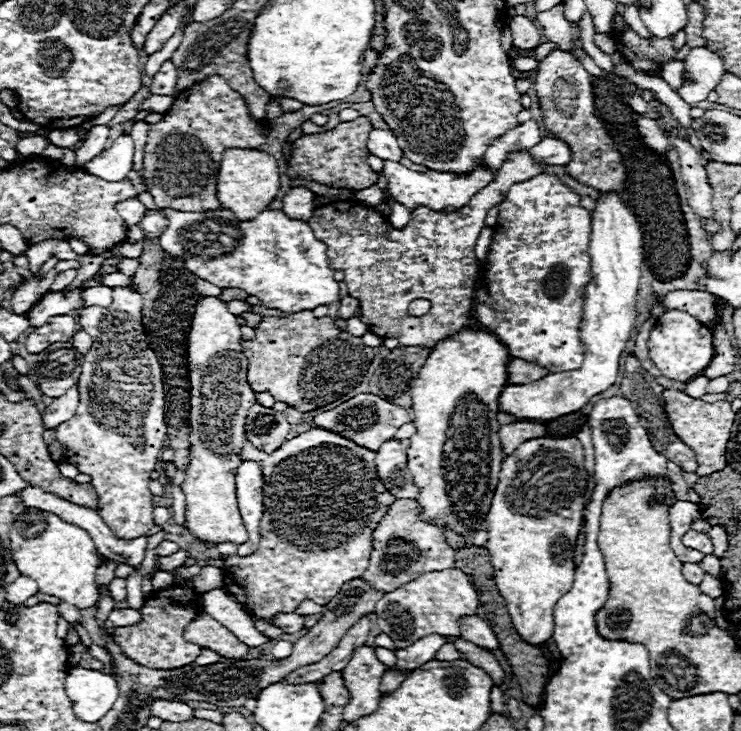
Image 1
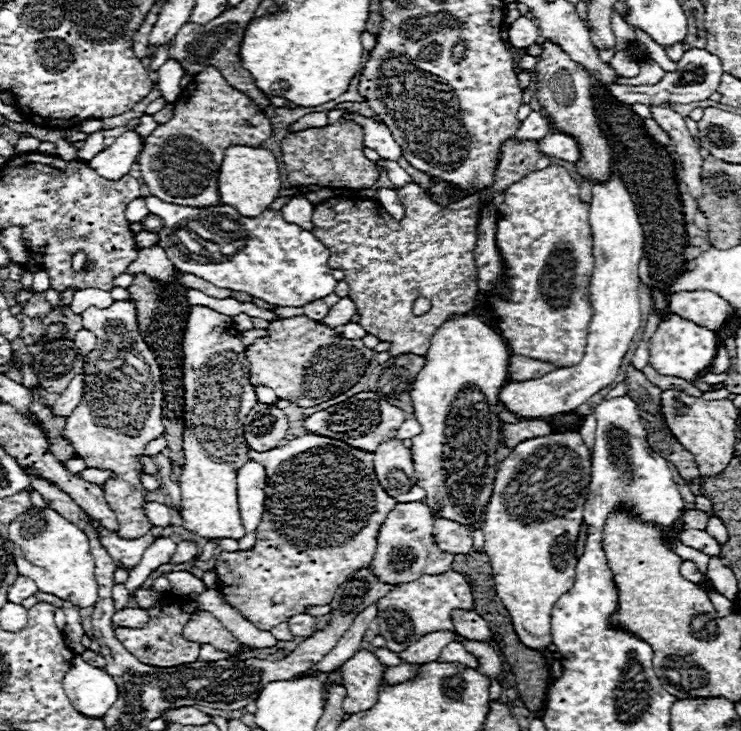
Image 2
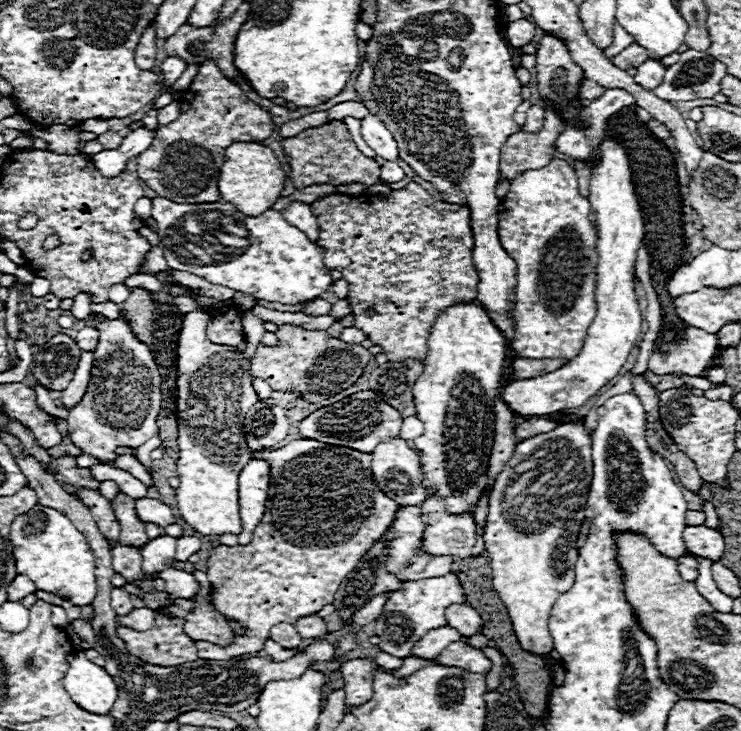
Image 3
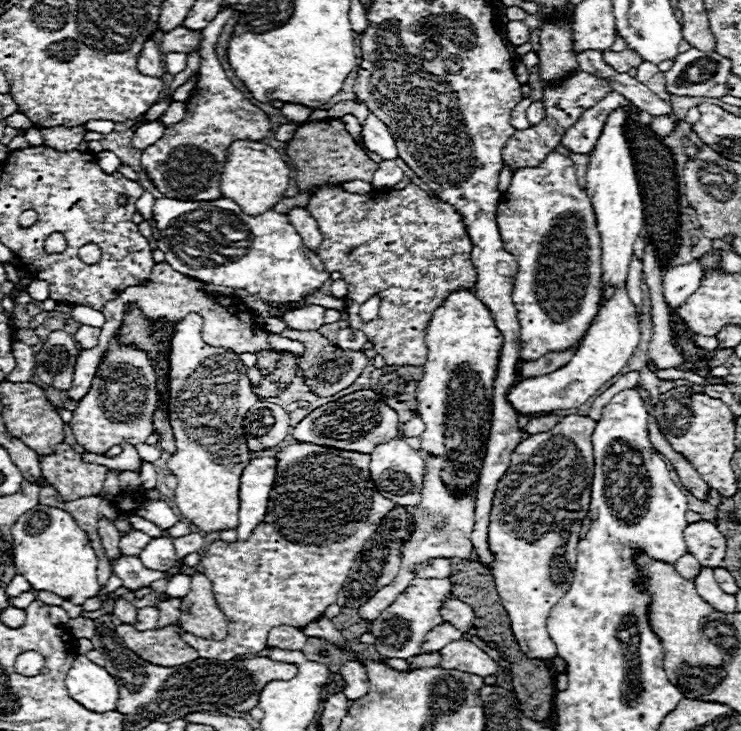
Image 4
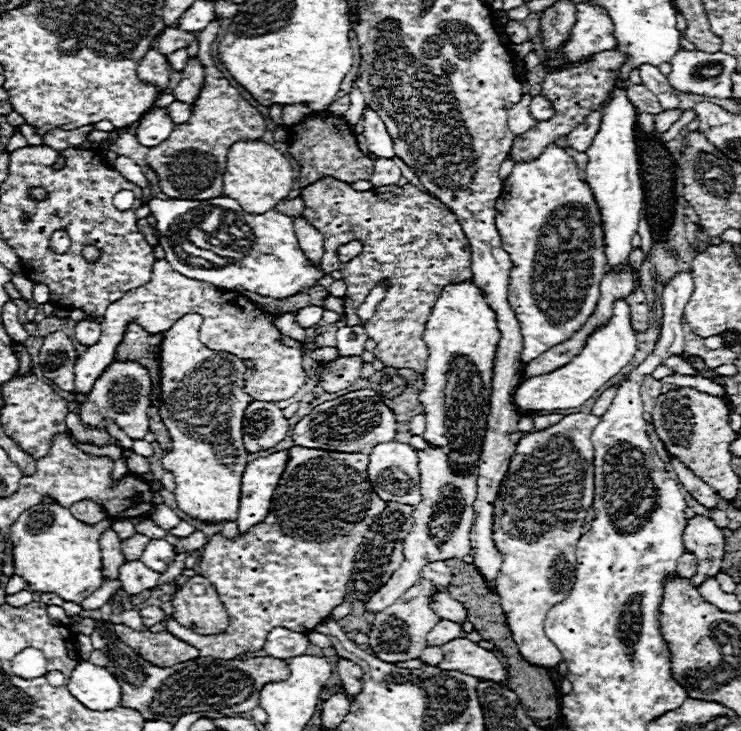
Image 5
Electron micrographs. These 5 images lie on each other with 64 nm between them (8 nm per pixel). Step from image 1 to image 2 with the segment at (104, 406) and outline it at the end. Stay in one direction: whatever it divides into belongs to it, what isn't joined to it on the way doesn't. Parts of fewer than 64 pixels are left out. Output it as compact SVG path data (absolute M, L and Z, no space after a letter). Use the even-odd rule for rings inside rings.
M116 300L106 310L88 308L82 312L82 326L96 336L96 348L86 356L84 366L84 394L72 416L68 416L66 426L62 430L62 438L74 448L76 456L86 462L86 468L110 470L114 478L108 478L100 488L104 490L104 498L118 520L118 536L126 540L134 540L144 536L152 524L144 514L142 504L146 502L146 488L140 482L140 472L144 466L140 458L144 456L144 448L150 440L160 438L164 434L162 426L162 408L164 408L164 394L162 394L162 372L152 354L150 346L144 342L140 334L138 320L136 320L136 304L134 300Z

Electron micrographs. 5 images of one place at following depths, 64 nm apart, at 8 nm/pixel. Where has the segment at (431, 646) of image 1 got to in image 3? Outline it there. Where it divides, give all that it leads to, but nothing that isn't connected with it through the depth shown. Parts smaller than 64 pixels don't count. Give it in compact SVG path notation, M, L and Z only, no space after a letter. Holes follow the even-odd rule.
M452 626L436 628L436 630L432 630L432 632L426 632L426 636L422 636L422 638L414 644L412 656L424 658L424 660L432 660L432 658L436 658L452 640L460 640L460 634L458 634Z

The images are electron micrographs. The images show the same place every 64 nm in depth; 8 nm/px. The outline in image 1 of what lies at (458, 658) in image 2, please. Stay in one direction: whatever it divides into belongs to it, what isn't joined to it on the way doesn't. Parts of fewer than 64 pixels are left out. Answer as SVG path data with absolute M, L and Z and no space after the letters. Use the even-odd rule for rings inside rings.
M446 642L446 644L434 654L434 658L436 660L456 660L456 658L464 658L464 656L454 648L452 642Z

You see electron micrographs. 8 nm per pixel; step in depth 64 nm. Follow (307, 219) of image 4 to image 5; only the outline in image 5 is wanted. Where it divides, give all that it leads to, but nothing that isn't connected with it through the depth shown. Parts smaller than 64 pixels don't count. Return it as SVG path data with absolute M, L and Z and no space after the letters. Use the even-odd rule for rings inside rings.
M304 216L294 218L294 230L296 230L296 236L300 240L300 248L308 256L308 260L320 264L320 258L324 254L322 234Z

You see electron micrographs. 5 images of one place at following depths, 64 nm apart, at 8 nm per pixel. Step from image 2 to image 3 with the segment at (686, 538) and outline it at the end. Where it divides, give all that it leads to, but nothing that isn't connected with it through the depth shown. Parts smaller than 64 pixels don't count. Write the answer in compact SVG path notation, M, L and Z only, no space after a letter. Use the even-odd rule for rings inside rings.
M686 526L682 540L690 552L696 552L712 562L720 560L724 554L724 536L706 526Z

